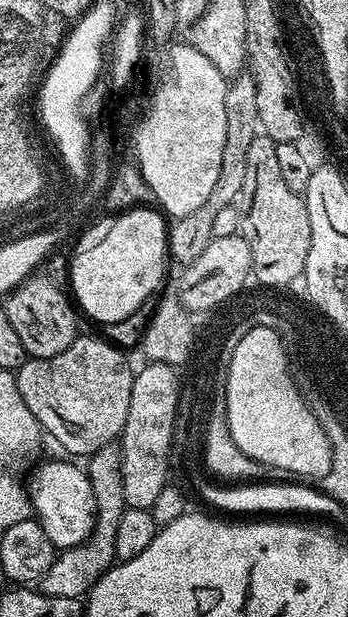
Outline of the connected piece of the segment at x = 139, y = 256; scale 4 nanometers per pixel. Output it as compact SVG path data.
M135 206L120 212L112 221L114 221L113 224L105 230L104 237L97 244L82 249L72 260L71 295L79 311L83 315L85 312L90 319L97 320L97 325L100 326L122 322L130 318L130 314L134 314L138 306L149 303L153 299L152 291L164 280L164 263L169 263L170 260L168 224L165 217L155 207Z

